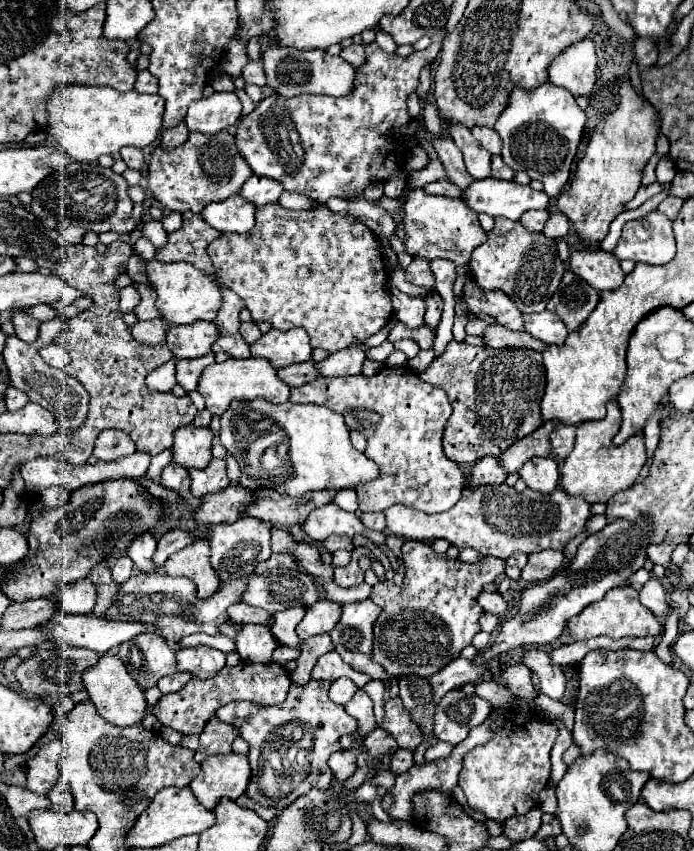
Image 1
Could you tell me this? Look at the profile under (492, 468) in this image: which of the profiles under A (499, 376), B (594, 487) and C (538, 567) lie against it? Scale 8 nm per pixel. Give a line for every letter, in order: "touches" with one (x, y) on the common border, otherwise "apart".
A: touches (484, 457)
B: apart
C: apart

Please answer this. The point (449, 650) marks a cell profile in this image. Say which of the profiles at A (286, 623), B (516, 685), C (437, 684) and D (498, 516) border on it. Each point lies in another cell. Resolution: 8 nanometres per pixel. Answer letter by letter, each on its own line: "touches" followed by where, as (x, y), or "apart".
A: apart
B: apart
C: touches (443, 668)
D: touches (417, 539)

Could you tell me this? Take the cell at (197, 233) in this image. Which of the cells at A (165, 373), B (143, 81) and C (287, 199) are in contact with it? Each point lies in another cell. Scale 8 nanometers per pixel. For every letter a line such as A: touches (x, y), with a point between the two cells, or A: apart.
A: apart
B: apart
C: apart

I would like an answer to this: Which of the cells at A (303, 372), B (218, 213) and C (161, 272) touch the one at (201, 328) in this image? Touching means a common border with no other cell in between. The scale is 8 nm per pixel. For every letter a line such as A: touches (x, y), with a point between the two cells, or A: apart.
A: apart
B: apart
C: touches (190, 324)

